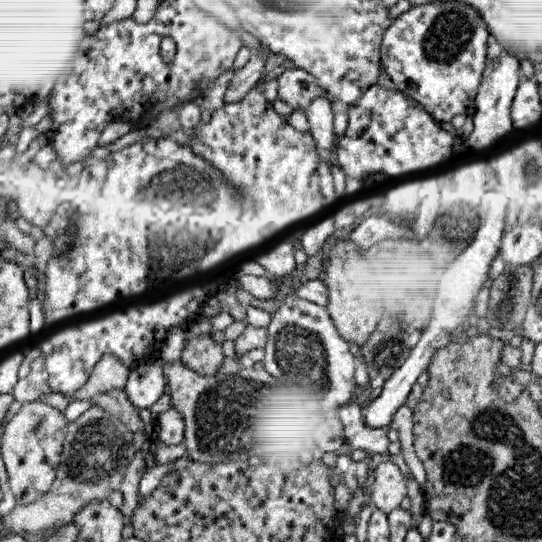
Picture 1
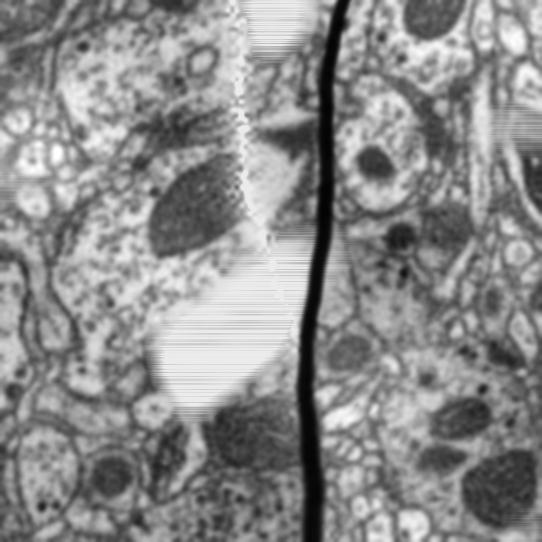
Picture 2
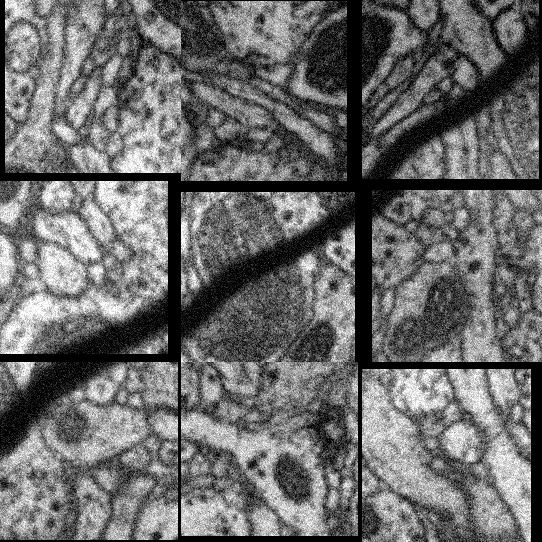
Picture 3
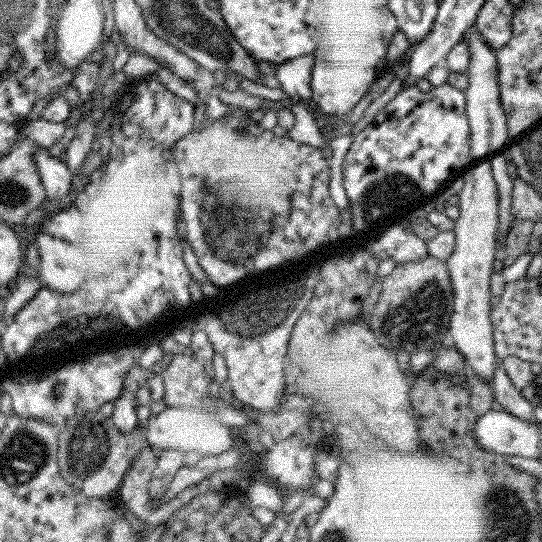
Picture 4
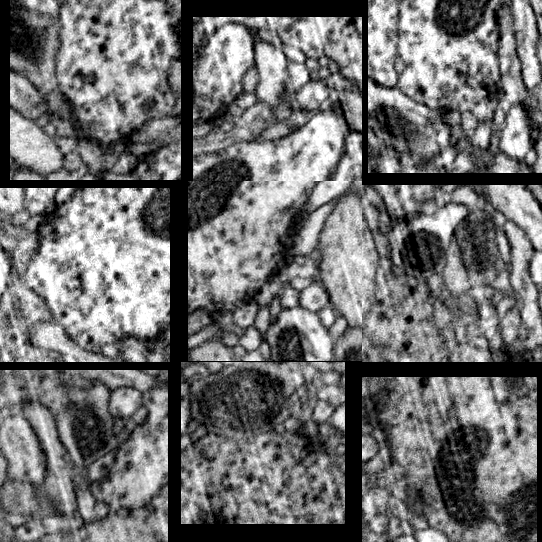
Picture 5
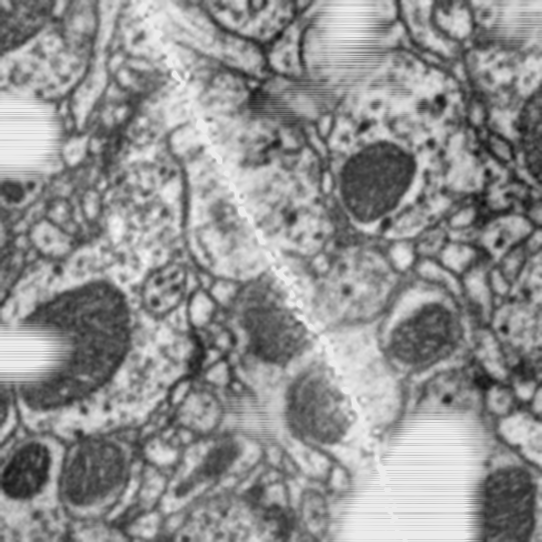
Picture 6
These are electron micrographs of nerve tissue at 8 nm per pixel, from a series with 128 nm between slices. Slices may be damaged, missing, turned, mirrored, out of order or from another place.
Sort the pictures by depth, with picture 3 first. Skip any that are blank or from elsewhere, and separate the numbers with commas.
3, 4, 6, 1, 2, 5

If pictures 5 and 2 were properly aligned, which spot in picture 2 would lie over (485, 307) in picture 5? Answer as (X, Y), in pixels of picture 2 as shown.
(474, 293)

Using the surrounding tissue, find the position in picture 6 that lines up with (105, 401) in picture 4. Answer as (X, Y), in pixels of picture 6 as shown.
(119, 431)

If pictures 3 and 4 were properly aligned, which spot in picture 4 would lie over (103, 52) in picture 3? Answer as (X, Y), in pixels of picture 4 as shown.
(96, 63)

